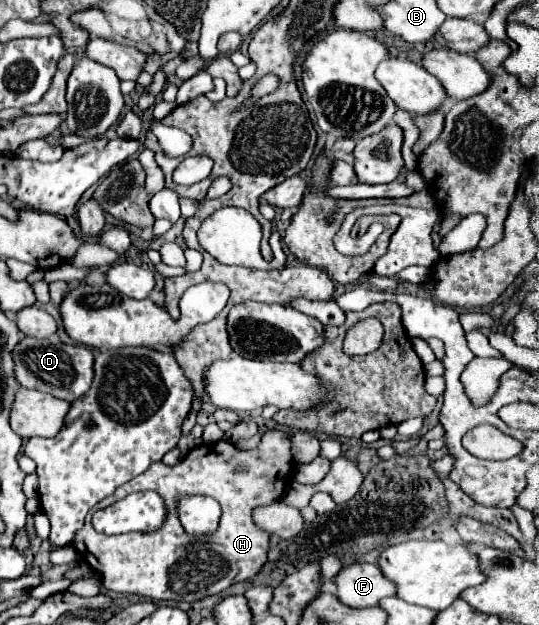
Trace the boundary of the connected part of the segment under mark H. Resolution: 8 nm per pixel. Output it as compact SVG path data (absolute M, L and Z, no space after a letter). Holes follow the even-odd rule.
M267 431L261 439L261 445L253 451L241 451L235 445L221 443L221 441L199 445L191 453L187 453L175 467L167 467L161 461L153 463L143 475L137 475L135 479L131 479L131 483L125 483L123 487L117 487L115 495L109 495L107 499L99 501L89 511L85 525L75 535L73 543L79 551L85 549L99 561L99 565L101 565L99 573L103 575L103 585L109 591L117 591L123 595L143 595L143 597L151 597L151 599L159 599L159 601L187 601L187 603L217 595L233 583L251 579L265 565L269 535L255 527L255 523L251 519L251 509L255 509L257 505L269 505L269 503L281 499L281 495L285 491L285 483L287 483L285 479L291 473L291 463L293 463L291 443L287 439L287 433L283 433L283 431ZM147 489L159 491L169 509L169 519L165 521L165 525L159 531L147 533L147 535L143 535L143 533L101 535L93 529L92 515L97 509L103 509L103 507L127 497L133 491L147 491ZM187 495L207 495L207 497L213 497L219 501L219 505L223 507L223 515L221 515L219 531L215 535L191 537L183 531L183 527L179 523L179 515L177 515L177 499L187 497Z

